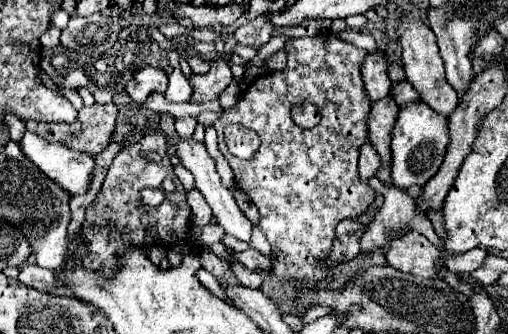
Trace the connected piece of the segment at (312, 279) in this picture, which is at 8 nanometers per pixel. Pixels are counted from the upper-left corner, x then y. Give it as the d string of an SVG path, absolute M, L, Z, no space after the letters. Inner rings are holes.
M321 32L313 38L293 38L287 42L285 52L287 68L255 78L243 90L237 104L225 110L213 126L219 136L219 150L235 172L235 184L249 194L249 198L261 212L259 228L271 244L273 274L285 282L305 282L309 286L317 286L323 280L333 278L327 258L333 248L335 226L343 218L357 218L365 214L375 200L375 190L369 188L369 184L363 184L357 172L359 150L365 142L369 142L367 120L371 100L365 92L365 84L361 78L361 64L367 52L339 40L333 32ZM301 102L311 102L319 108L321 122L315 128L303 130L291 120L291 108ZM227 124L243 124L257 132L257 136L261 138L261 148L253 158L241 160L235 158L227 148L223 148L223 128Z

